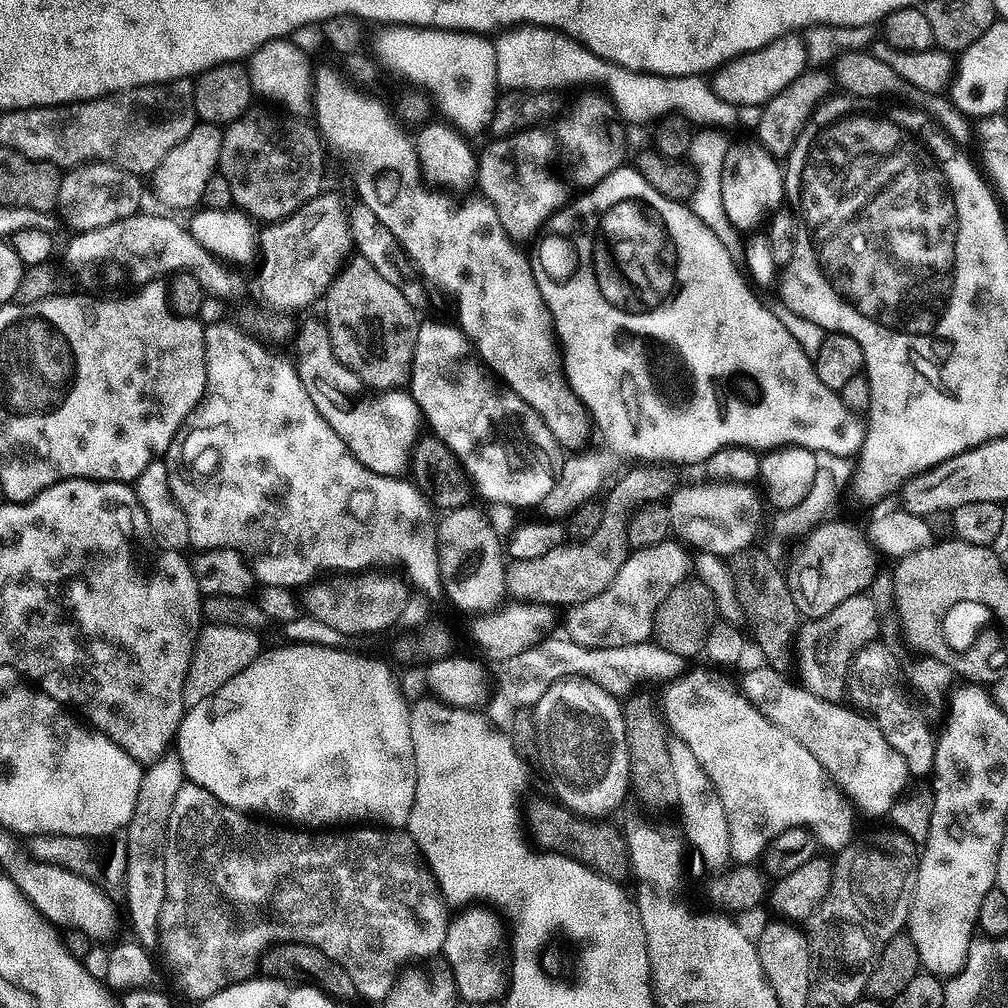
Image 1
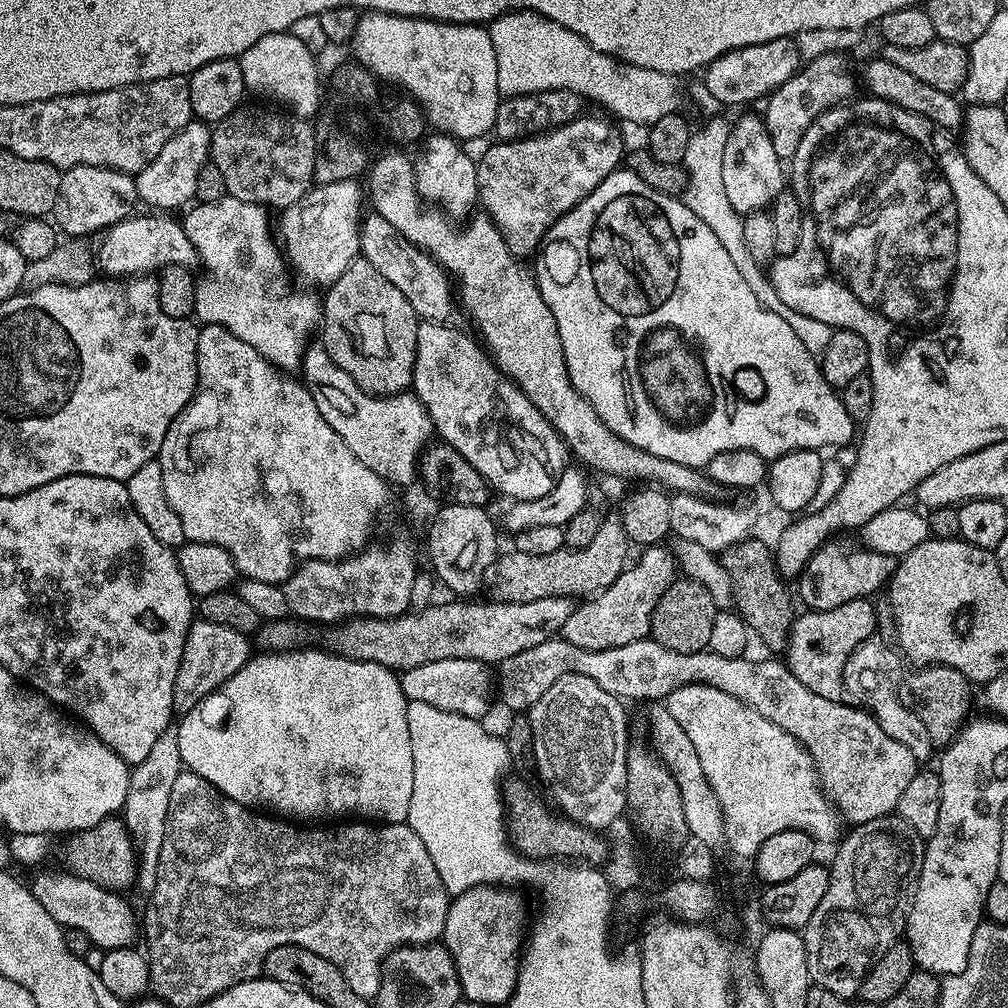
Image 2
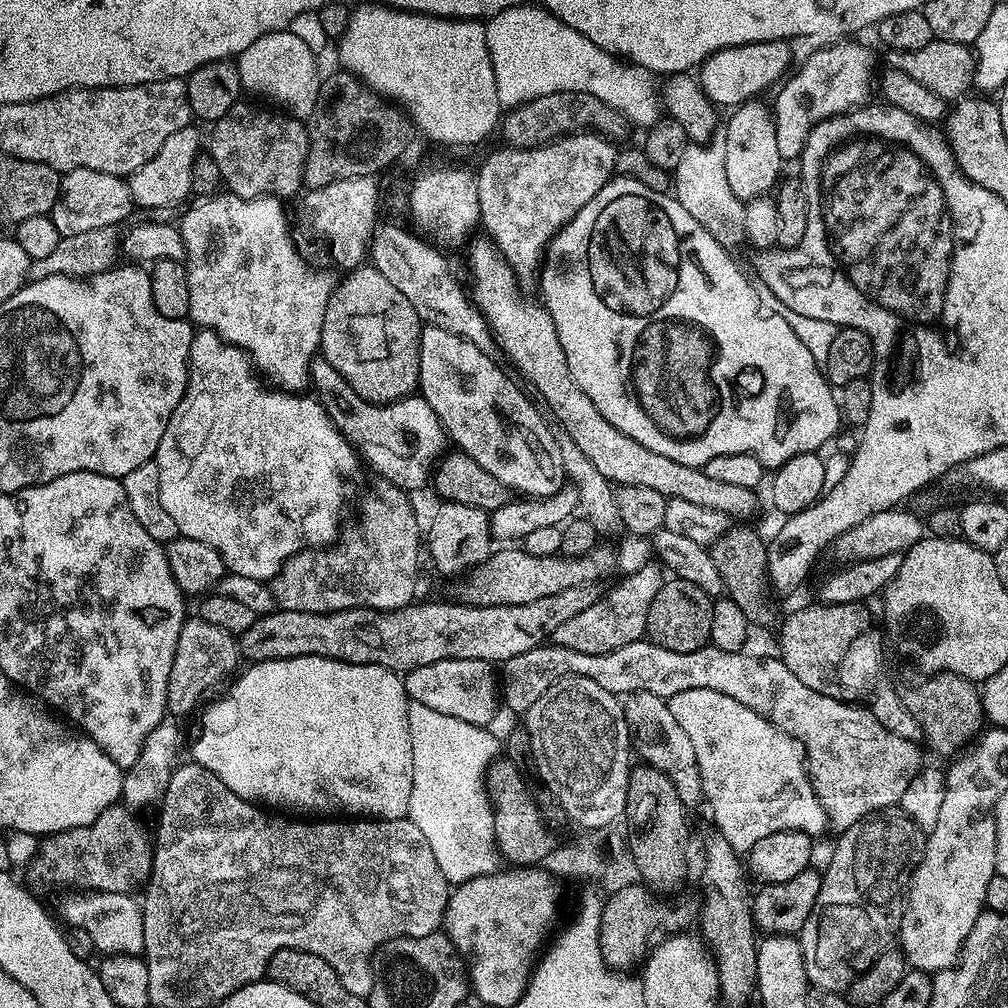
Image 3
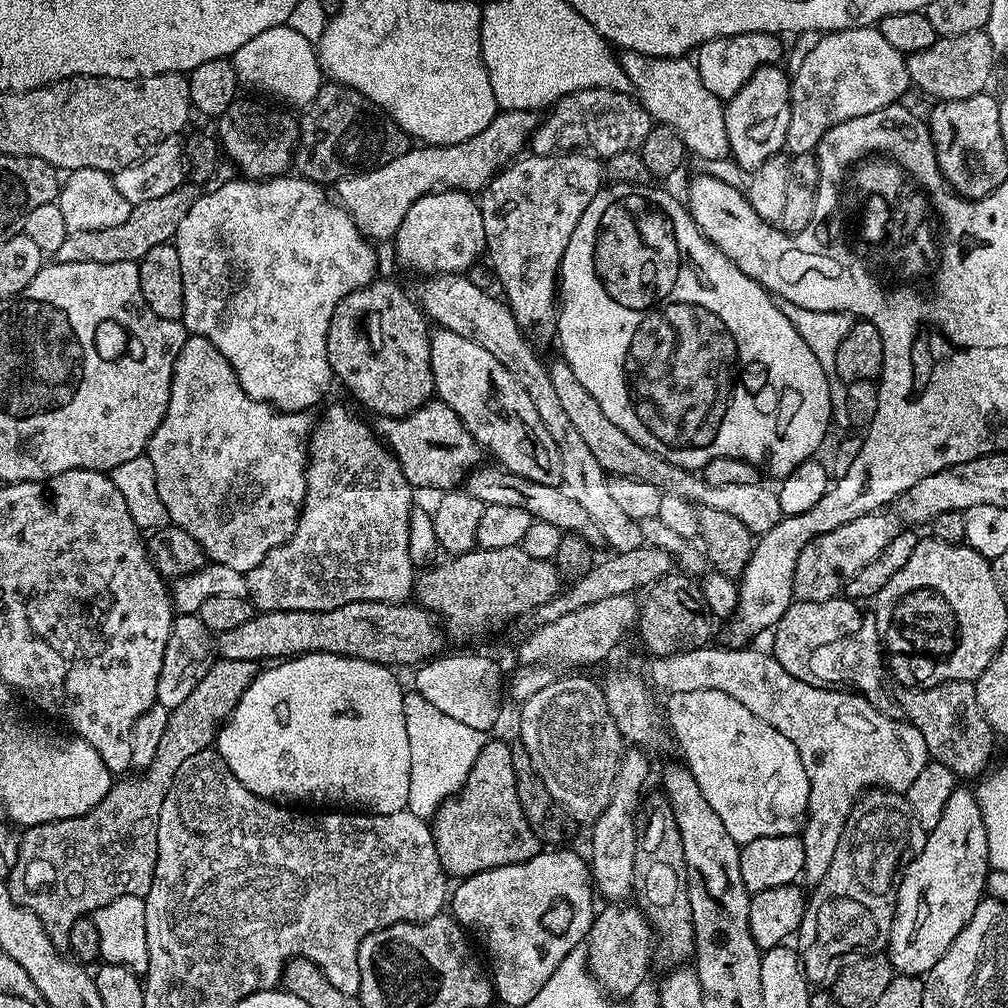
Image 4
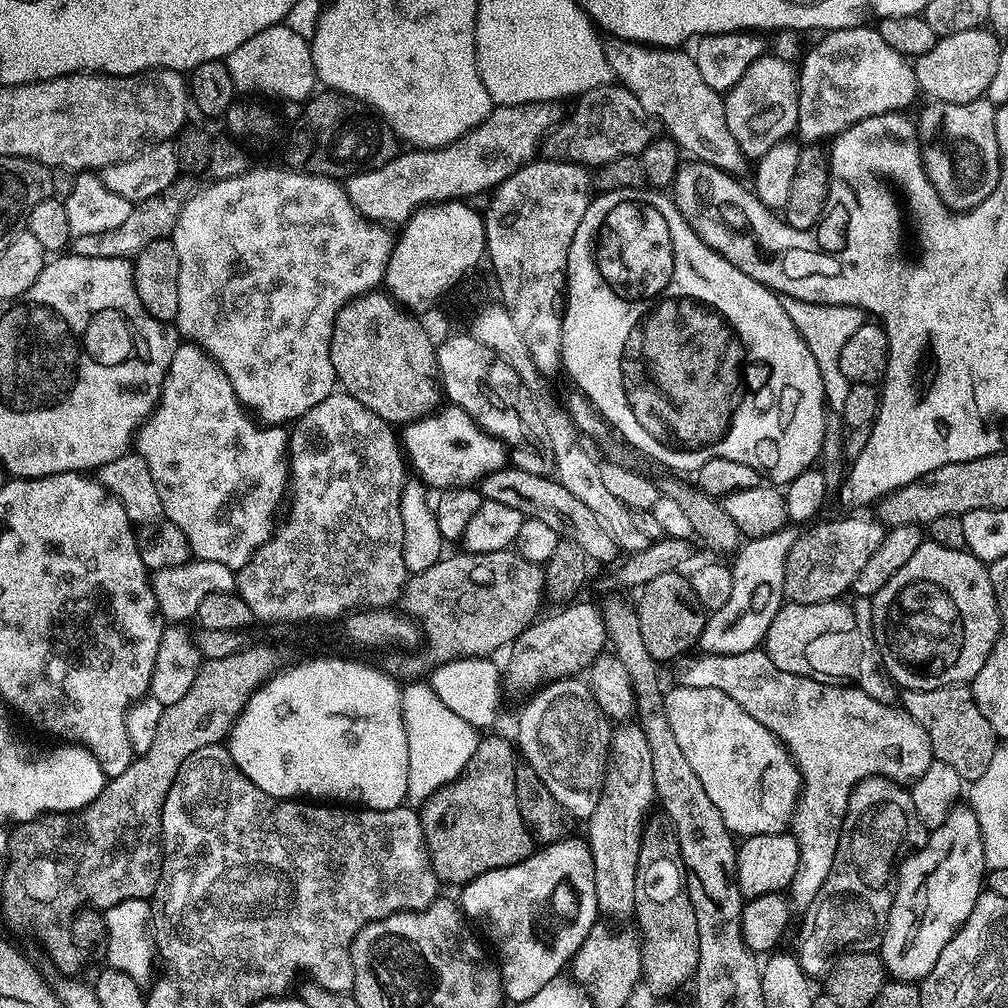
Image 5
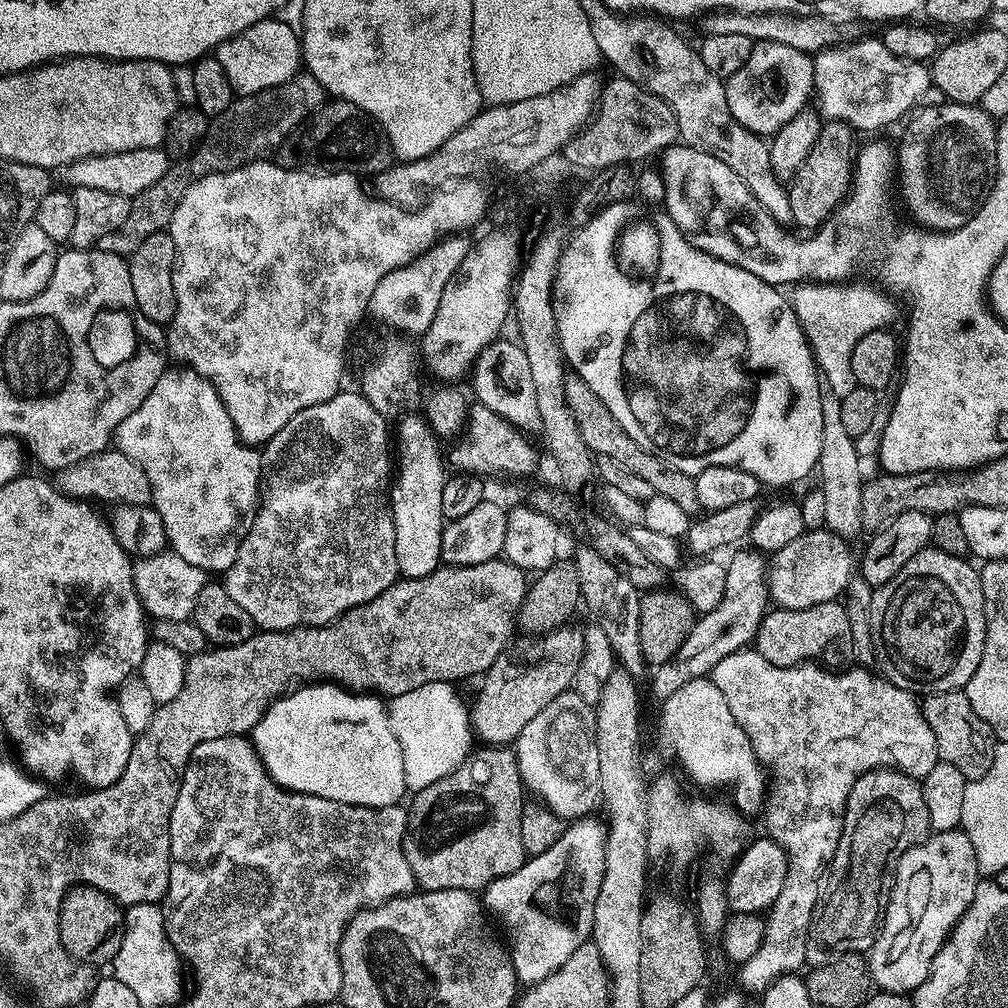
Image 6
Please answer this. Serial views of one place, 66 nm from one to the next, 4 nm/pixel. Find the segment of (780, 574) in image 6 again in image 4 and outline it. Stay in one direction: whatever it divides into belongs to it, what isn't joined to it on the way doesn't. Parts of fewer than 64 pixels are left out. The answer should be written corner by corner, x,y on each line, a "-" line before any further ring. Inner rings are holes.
871,512
868,516
854,518
854,522
846,522
826,534
816,536
798,554
798,566
794,570
794,586
792,595
796,600
805,600
806,602
826,602
835,600
845,591
847,582
858,574
890,542
898,531
898,524
891,515
881,514
880,512

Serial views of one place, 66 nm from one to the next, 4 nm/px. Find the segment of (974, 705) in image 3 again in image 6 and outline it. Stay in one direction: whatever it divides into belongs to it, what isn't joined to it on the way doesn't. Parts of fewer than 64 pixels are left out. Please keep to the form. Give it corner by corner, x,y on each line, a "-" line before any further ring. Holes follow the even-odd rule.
963,690
925,695
920,704
920,713
934,734
940,760
950,762
950,766
956,767
969,781
982,778
982,774
990,770
990,762
994,762
994,750
998,743
996,735
990,726
986,726
986,722
982,722
982,718
978,718
974,706
970,706
970,698
966,698

